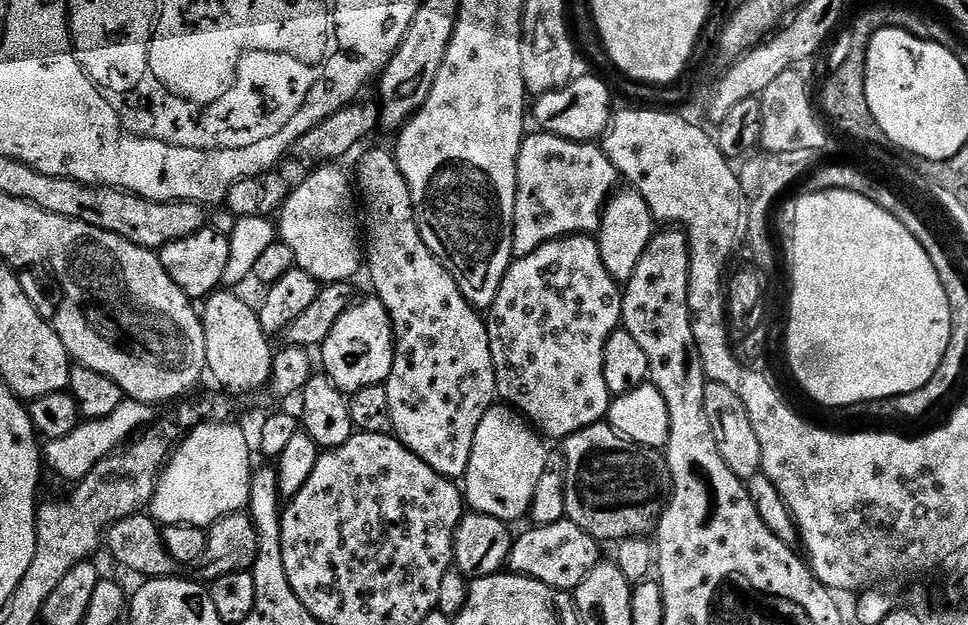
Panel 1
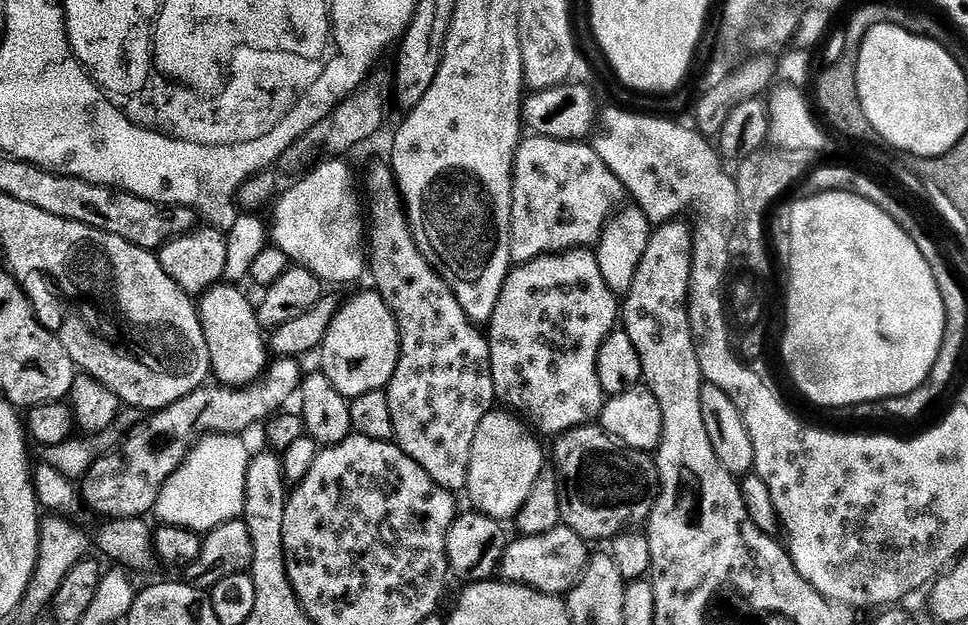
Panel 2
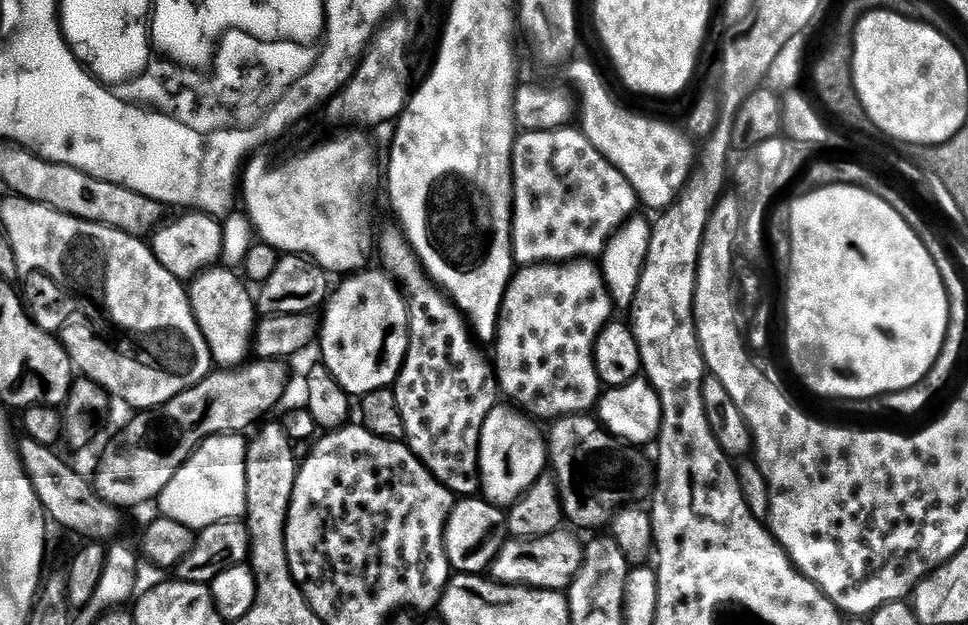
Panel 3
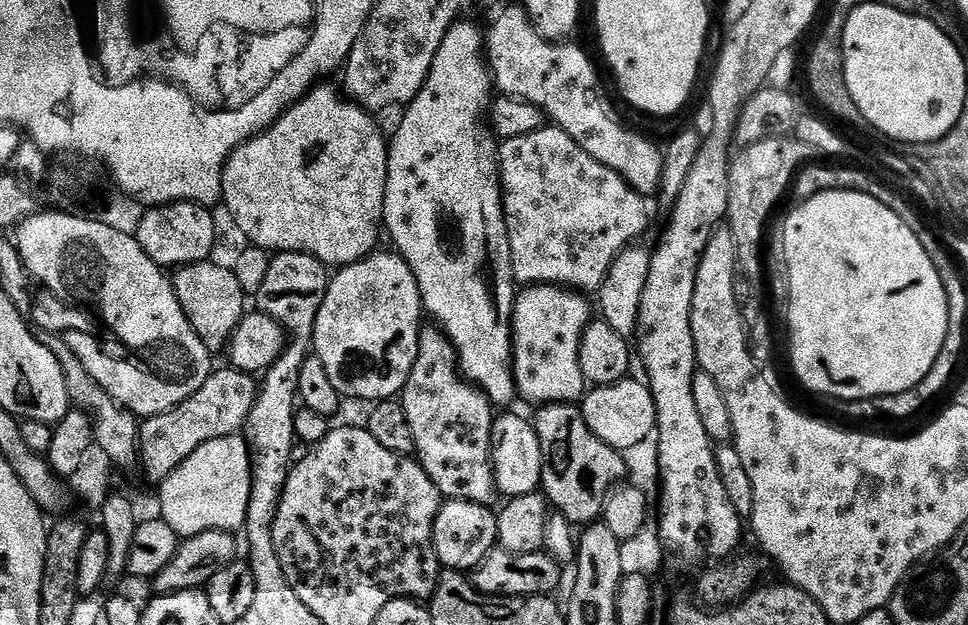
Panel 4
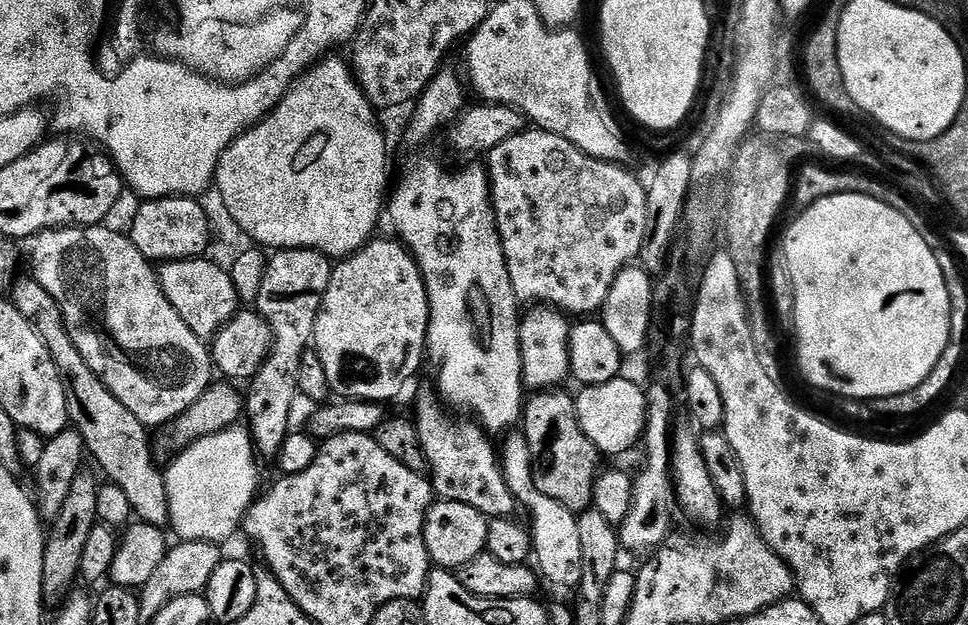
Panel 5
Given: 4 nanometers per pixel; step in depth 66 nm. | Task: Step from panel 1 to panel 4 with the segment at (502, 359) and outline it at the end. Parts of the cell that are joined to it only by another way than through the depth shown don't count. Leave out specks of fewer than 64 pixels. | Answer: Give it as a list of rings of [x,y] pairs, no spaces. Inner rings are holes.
[[[534,284],[517,291],[516,305],[512,308],[512,377],[519,399],[528,404],[575,405],[586,395],[586,381],[580,365],[580,343],[584,331],[594,319],[594,308],[588,305],[589,297],[576,290],[554,284]]]

